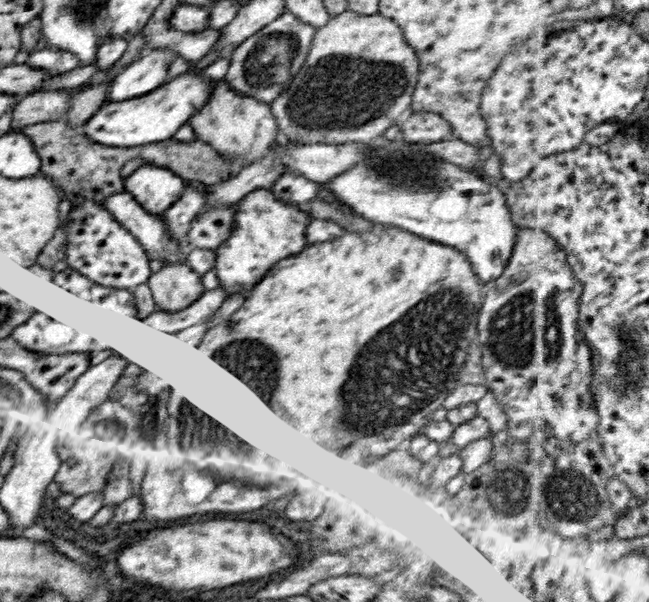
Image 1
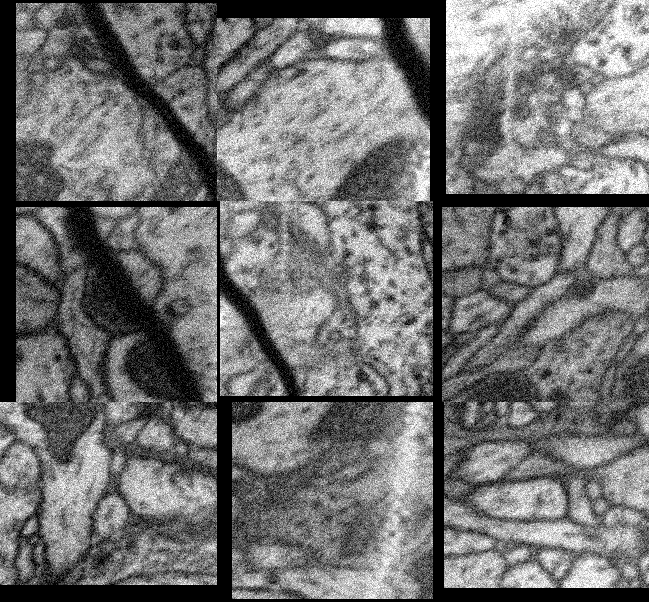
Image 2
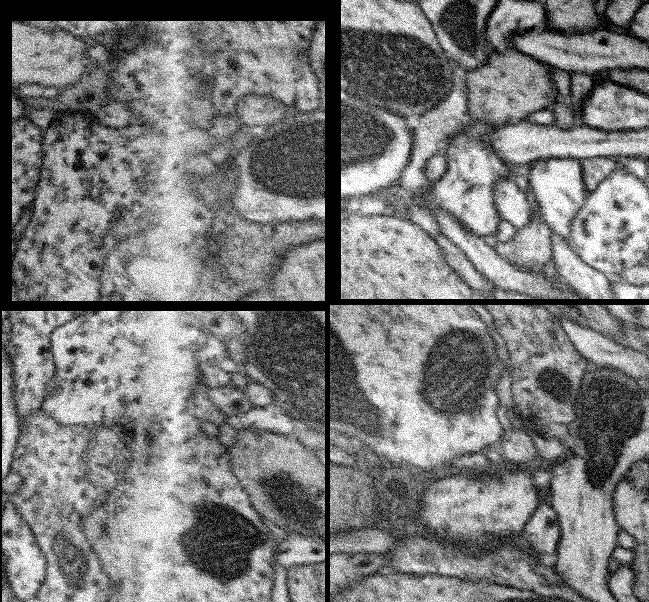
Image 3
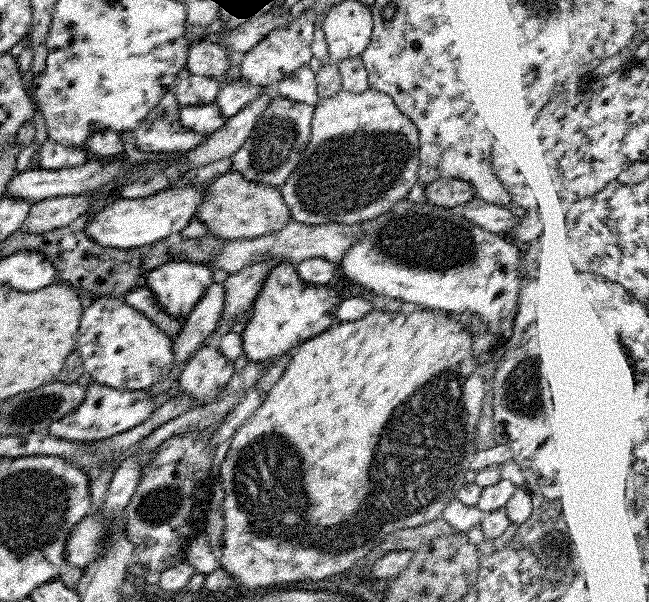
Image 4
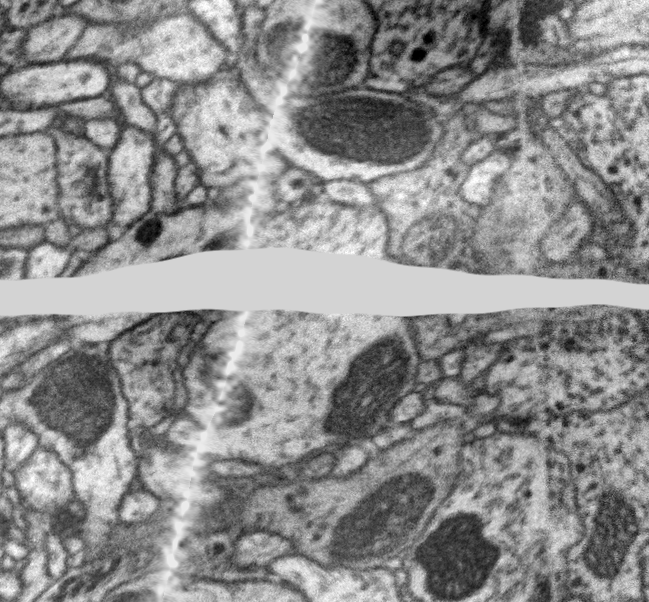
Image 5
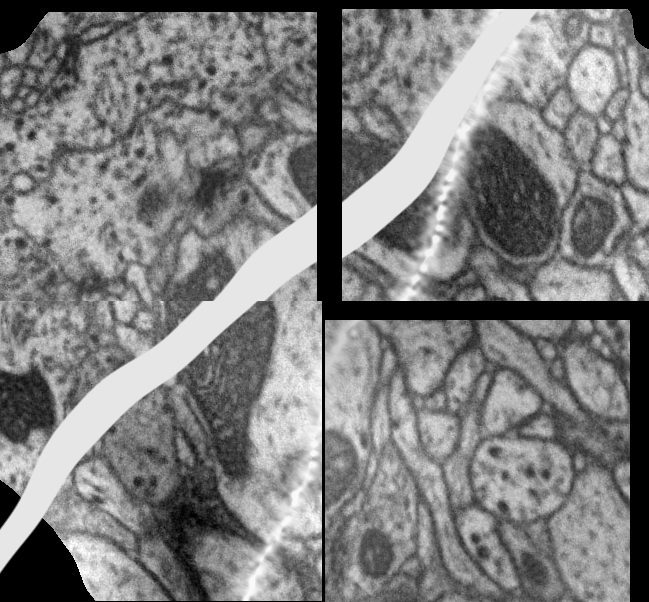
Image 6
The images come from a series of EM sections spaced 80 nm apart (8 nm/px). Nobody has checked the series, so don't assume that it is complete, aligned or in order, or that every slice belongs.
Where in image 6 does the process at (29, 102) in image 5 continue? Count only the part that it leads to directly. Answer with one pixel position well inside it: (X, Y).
(598, 387)

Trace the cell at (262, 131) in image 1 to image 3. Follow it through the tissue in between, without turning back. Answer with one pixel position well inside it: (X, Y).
(510, 86)

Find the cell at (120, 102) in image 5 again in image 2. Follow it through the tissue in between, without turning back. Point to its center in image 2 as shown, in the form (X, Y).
(578, 511)

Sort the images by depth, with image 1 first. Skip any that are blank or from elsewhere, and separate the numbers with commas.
1, 4, 6, 3, 2, 5

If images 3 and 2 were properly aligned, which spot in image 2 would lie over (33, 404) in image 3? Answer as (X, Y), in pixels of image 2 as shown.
(192, 64)

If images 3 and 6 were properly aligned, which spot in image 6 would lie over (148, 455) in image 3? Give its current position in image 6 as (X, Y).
(38, 289)

